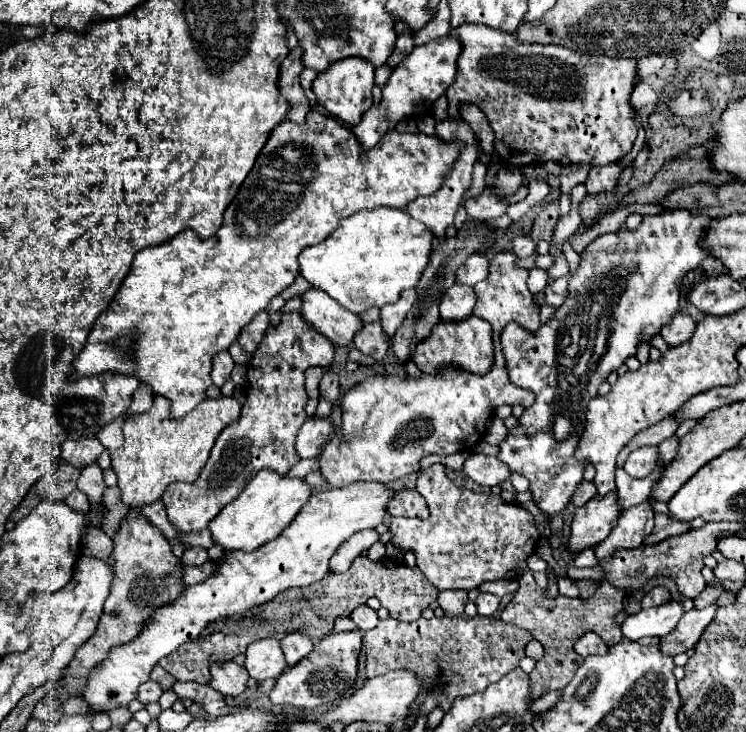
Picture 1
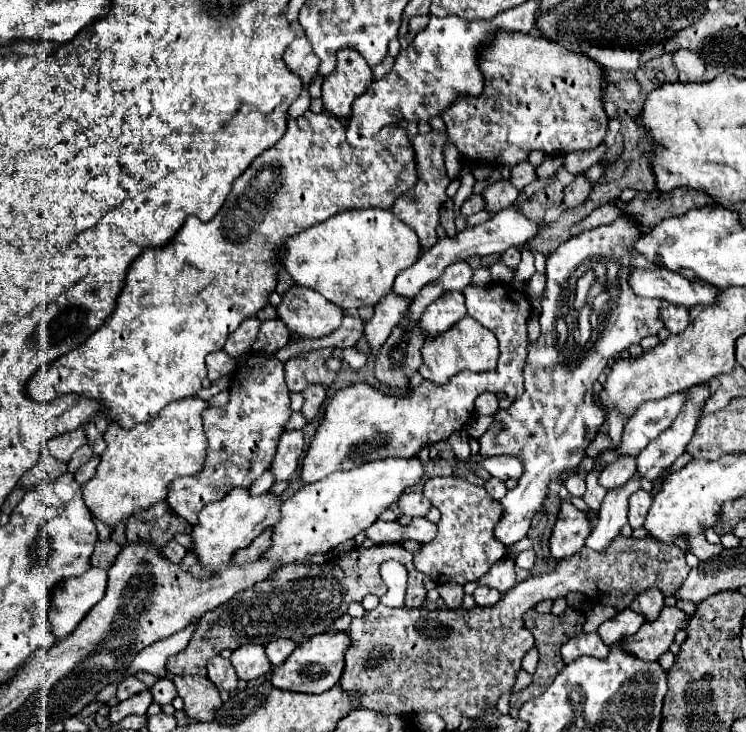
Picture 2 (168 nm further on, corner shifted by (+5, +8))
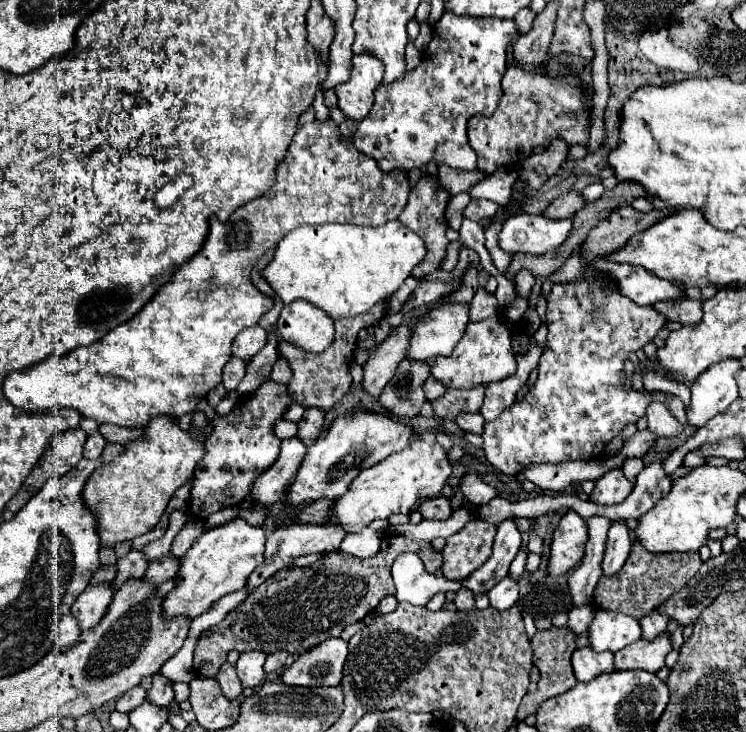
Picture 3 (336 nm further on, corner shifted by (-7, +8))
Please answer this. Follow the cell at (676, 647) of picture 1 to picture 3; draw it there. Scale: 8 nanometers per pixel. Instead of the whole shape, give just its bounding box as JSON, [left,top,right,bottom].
[614,631,672,673]

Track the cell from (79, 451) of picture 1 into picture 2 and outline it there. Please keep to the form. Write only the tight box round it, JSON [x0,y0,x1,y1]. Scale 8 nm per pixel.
[48,427,88,461]

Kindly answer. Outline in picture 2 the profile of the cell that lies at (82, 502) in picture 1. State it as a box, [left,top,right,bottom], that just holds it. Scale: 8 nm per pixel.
[76,455,100,485]

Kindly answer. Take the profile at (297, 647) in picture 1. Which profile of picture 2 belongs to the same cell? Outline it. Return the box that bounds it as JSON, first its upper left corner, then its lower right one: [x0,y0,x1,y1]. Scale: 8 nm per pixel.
[264,641,296,667]

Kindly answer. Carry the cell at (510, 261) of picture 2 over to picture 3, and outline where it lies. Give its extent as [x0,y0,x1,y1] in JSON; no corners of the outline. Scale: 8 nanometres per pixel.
[514,269,536,297]

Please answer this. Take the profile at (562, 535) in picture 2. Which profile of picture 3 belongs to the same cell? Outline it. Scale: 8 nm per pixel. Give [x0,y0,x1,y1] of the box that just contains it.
[550,509,588,575]

